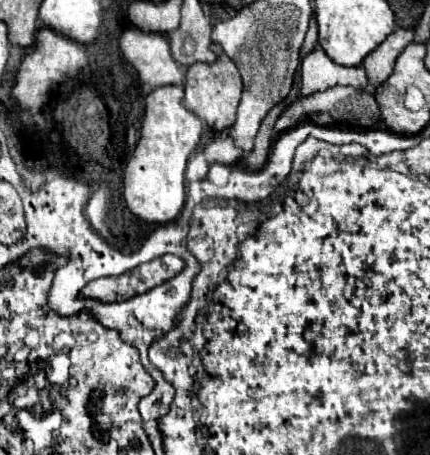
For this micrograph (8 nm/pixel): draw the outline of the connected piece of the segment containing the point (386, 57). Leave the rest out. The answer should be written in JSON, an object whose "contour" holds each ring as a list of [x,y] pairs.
{"contour":[[[397,28],[381,46],[377,46],[363,60],[363,68],[367,72],[367,78],[369,78],[371,86],[377,88],[377,86],[381,86],[391,76],[397,56],[411,42],[413,42],[413,32],[405,30],[405,28]]]}

